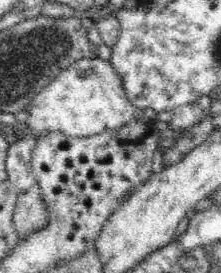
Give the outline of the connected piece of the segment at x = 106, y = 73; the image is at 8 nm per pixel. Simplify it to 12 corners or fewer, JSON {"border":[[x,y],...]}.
{"border":[[81,58],[31,99],[34,139],[87,138],[135,110],[108,60]]}

